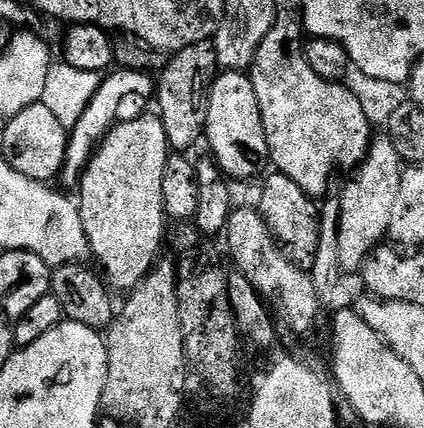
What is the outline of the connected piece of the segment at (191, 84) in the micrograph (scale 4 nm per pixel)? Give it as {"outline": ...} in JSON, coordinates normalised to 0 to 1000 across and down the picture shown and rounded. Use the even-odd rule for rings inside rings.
{"outline":[[[491,93],[467,103],[448,103],[448,112],[429,112],[417,126],[403,129],[396,140],[396,154],[387,164],[375,166],[373,199],[363,210],[363,238],[377,245],[373,273],[382,280],[382,299],[392,304],[392,327],[408,353],[443,355],[443,348],[469,322],[474,329],[483,320],[491,290],[491,213],[498,210],[500,194],[512,173],[514,157],[502,100]]]}

